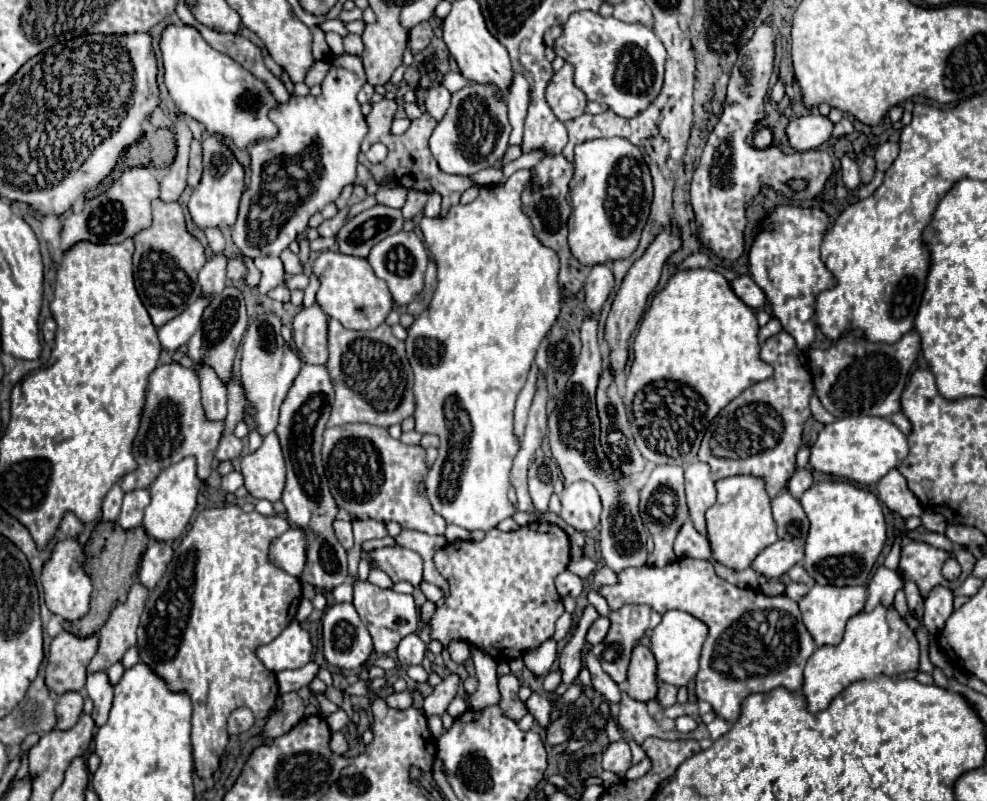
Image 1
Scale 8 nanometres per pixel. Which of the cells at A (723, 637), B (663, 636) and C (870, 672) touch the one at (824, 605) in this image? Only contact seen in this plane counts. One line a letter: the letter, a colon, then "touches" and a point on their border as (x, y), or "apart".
A: touches (805, 625)
B: apart
C: touches (843, 630)

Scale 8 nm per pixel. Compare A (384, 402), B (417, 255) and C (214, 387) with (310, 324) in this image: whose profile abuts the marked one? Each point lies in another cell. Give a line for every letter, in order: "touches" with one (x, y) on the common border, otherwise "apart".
A: touches (327, 341)
B: apart
C: apart

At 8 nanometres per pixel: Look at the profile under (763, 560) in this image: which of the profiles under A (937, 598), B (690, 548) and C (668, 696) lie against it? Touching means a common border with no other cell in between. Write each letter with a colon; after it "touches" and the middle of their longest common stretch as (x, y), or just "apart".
A: apart
B: apart
C: apart

